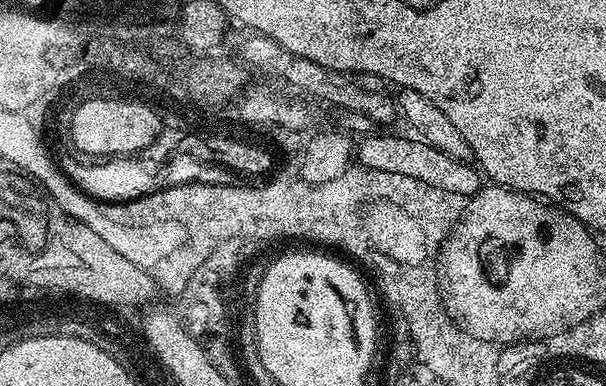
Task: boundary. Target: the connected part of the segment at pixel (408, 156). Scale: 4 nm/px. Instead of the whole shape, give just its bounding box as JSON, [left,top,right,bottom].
[358,134,482,196]

